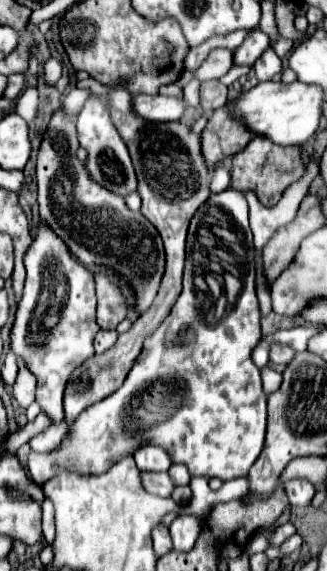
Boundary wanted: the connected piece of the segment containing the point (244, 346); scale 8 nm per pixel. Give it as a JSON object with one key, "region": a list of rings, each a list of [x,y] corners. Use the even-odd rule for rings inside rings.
{"region":[[[226,188],[222,192],[216,192],[216,194],[210,194],[210,198],[198,208],[198,212],[194,214],[194,218],[190,220],[190,228],[188,228],[188,240],[186,240],[186,268],[184,268],[184,290],[178,298],[178,302],[174,304],[172,312],[168,314],[168,318],[162,322],[162,326],[144,340],[144,348],[142,348],[142,354],[136,358],[130,374],[126,376],[124,384],[114,392],[110,394],[108,398],[92,404],[90,408],[86,408],[78,420],[72,424],[70,428],[70,438],[62,444],[62,450],[56,450],[52,454],[36,454],[36,452],[30,452],[28,456],[28,468],[30,468],[30,474],[34,476],[34,482],[38,485],[44,485],[44,482],[48,478],[52,478],[58,470],[78,470],[82,474],[100,474],[104,470],[108,470],[114,462],[118,462],[122,456],[128,456],[128,454],[134,454],[134,450],[138,450],[142,444],[146,442],[152,442],[162,446],[174,464],[184,464],[188,466],[190,474],[192,476],[216,476],[220,480],[232,480],[232,478],[240,478],[240,476],[246,476],[248,470],[252,468],[252,464],[258,460],[262,448],[264,448],[264,436],[266,436],[266,420],[268,420],[268,410],[266,410],[266,394],[262,390],[262,380],[260,380],[260,368],[254,366],[250,354],[254,350],[254,346],[262,340],[262,332],[260,332],[260,308],[258,308],[258,298],[256,298],[256,288],[254,288],[254,272],[256,272],[256,266],[254,266],[254,244],[252,244],[252,232],[250,232],[250,226],[248,226],[248,204],[246,204],[246,198],[242,192],[234,190],[234,188]],[[206,246],[214,246],[214,248],[220,248],[220,246],[228,246],[232,250],[238,250],[238,256],[232,252],[232,266],[238,268],[238,274],[236,278],[240,280],[240,288],[238,288],[238,294],[234,298],[224,298],[224,296],[212,296],[212,288],[208,286],[208,292],[200,292],[194,284],[194,274],[196,274],[196,264],[200,258],[204,258],[204,252]]]}

